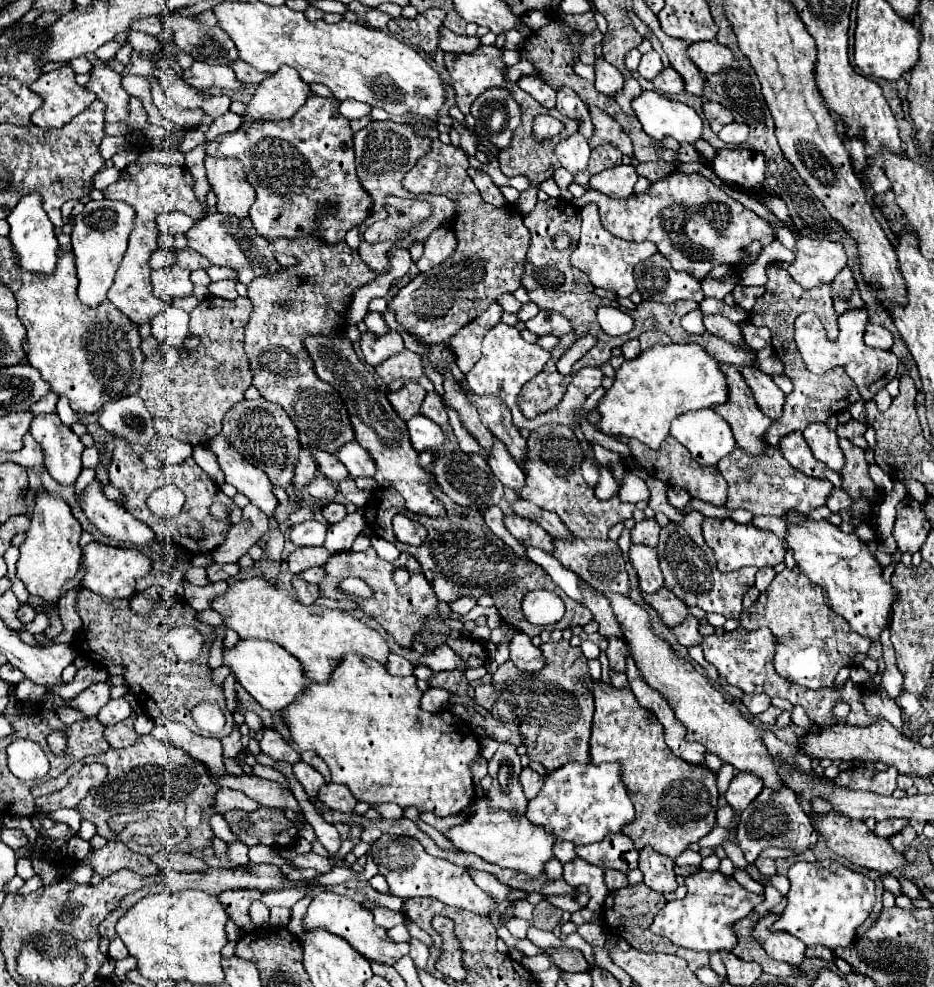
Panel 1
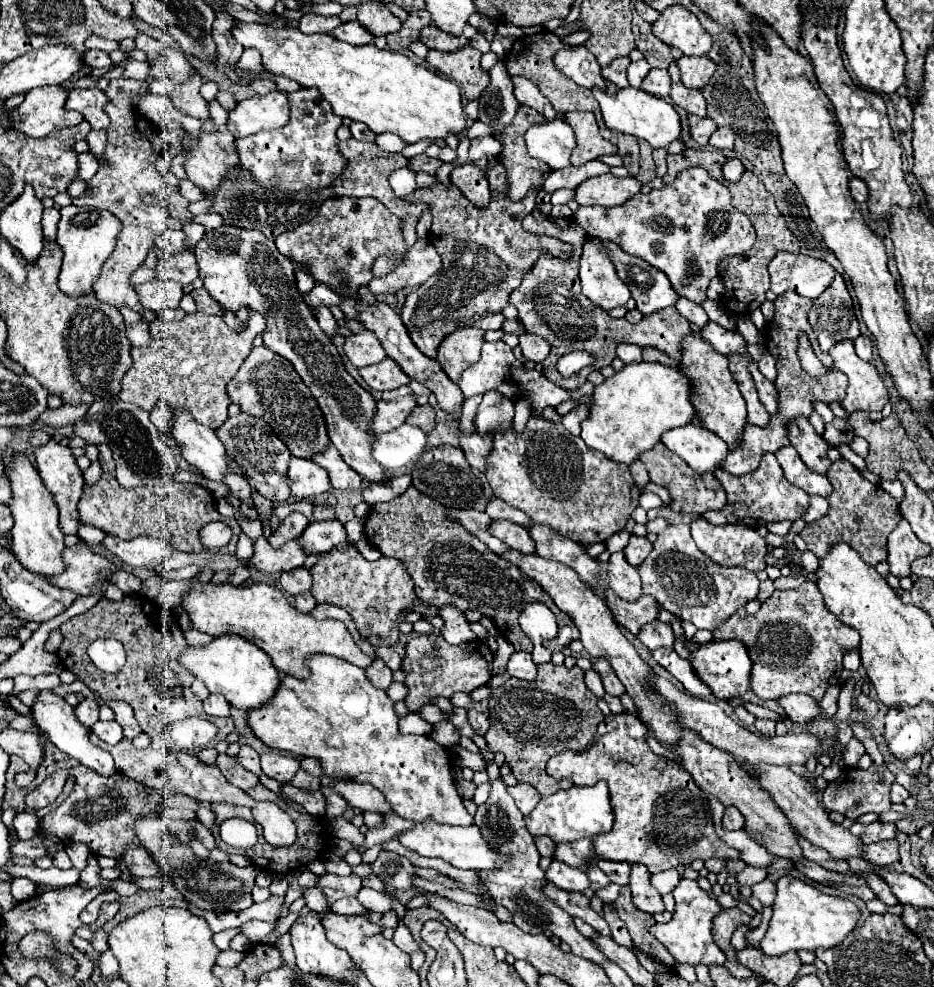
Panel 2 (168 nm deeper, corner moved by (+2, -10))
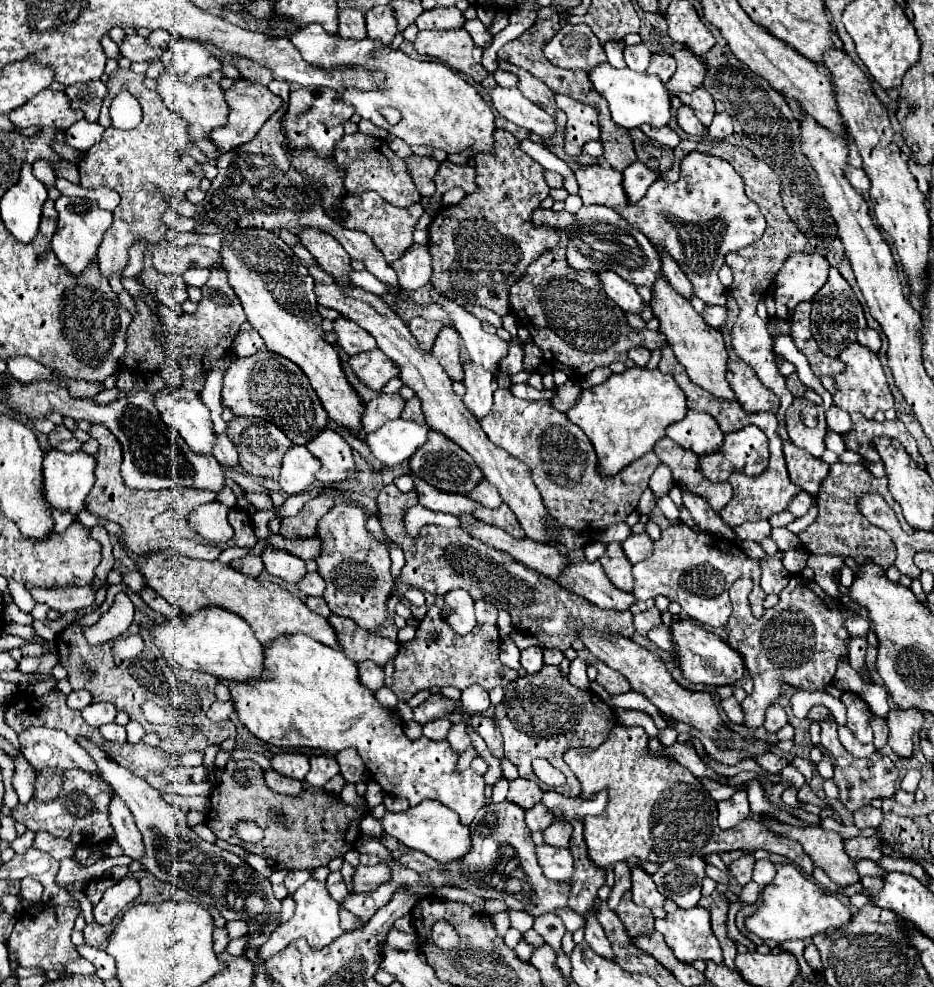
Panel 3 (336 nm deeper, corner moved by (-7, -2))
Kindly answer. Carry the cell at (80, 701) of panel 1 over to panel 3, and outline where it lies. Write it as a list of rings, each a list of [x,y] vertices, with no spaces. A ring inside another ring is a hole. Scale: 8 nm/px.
[[[92,702],[90,706],[86,706],[82,710],[82,718],[86,718],[92,726],[102,726],[108,722],[114,722],[118,710],[114,704],[106,704],[106,702]]]

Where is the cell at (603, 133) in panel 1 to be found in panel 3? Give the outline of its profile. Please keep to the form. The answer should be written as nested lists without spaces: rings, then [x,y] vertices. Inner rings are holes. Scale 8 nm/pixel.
[[[556,94],[556,104],[568,116],[564,152],[570,156],[580,156],[586,142],[600,140],[598,112],[590,104],[580,104],[562,94]]]

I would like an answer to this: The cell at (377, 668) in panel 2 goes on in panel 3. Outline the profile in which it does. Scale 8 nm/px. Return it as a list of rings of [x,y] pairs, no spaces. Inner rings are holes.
[[[358,662],[358,672],[362,684],[366,684],[370,690],[380,690],[384,686],[384,668],[368,662]]]

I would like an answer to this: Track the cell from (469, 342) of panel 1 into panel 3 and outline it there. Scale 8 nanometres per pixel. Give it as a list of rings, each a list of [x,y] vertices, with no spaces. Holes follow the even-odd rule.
[[[452,326],[442,328],[442,332],[434,342],[432,354],[436,356],[436,360],[442,364],[442,368],[448,372],[452,380],[462,380],[464,370],[460,364],[460,336]]]

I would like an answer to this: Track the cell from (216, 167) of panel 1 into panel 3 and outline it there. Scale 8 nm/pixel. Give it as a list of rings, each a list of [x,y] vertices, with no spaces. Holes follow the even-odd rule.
[[[162,70],[160,78],[158,78],[158,94],[162,96],[164,104],[170,110],[176,110],[188,122],[188,134],[190,134],[192,146],[202,150],[208,158],[216,158],[222,150],[210,140],[210,132],[214,128],[226,126],[228,124],[228,112],[230,112],[230,108],[228,108],[228,104],[224,100],[224,92],[220,90],[220,86],[216,82],[212,82],[210,78],[198,80],[194,84],[184,84],[174,74]]]

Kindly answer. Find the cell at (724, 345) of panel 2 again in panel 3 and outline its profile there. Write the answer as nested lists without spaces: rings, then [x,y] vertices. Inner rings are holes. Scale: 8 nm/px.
[[[706,306],[706,310],[702,312],[702,318],[712,326],[712,328],[720,328],[726,322],[726,308],[722,306]]]

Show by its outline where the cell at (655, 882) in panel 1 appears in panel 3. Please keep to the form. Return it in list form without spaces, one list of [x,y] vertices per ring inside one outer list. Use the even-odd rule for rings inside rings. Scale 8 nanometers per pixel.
[[[640,864],[632,866],[632,898],[638,906],[646,906],[646,908],[664,906],[666,902],[666,898],[658,892],[652,874],[642,870]]]

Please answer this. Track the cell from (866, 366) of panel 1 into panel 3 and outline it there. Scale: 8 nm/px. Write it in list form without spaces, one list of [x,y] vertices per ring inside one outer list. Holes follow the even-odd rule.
[[[854,342],[846,350],[840,352],[840,358],[848,368],[846,368],[846,372],[842,376],[834,378],[836,384],[838,384],[838,394],[834,396],[834,404],[838,408],[842,408],[842,410],[846,410],[850,414],[860,412],[866,418],[872,418],[876,410],[888,410],[888,408],[894,406],[894,396],[892,396],[892,392],[888,388],[884,370],[880,366],[878,356],[872,350],[868,350],[866,346]]]

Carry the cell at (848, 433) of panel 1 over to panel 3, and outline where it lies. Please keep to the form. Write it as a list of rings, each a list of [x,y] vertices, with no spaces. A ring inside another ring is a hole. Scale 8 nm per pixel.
[[[832,406],[828,412],[826,412],[826,422],[828,422],[828,428],[838,432],[838,434],[848,434],[852,430],[852,420],[850,420],[850,414],[840,410],[838,406]]]

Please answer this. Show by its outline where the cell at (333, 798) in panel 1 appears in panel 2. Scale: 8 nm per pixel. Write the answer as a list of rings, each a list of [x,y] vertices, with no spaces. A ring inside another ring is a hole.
[[[283,784],[281,786],[281,796],[301,804],[313,816],[323,816],[325,814],[325,798],[323,798],[323,794],[319,790],[317,792],[309,792],[309,790],[295,788],[291,784]]]

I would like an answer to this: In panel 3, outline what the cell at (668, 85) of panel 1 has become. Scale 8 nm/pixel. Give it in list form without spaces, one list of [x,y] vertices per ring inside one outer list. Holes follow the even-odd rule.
[[[656,52],[656,54],[652,54],[652,62],[650,62],[646,72],[648,74],[656,74],[662,80],[662,84],[668,84],[668,80],[674,74],[674,70],[676,70],[676,62],[674,62],[672,54]]]

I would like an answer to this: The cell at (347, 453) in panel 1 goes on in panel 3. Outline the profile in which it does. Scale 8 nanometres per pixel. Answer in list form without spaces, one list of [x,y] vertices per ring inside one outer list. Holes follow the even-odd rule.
[[[330,428],[306,444],[306,448],[322,462],[322,468],[316,476],[320,482],[342,482],[356,472],[352,448],[338,432]]]

